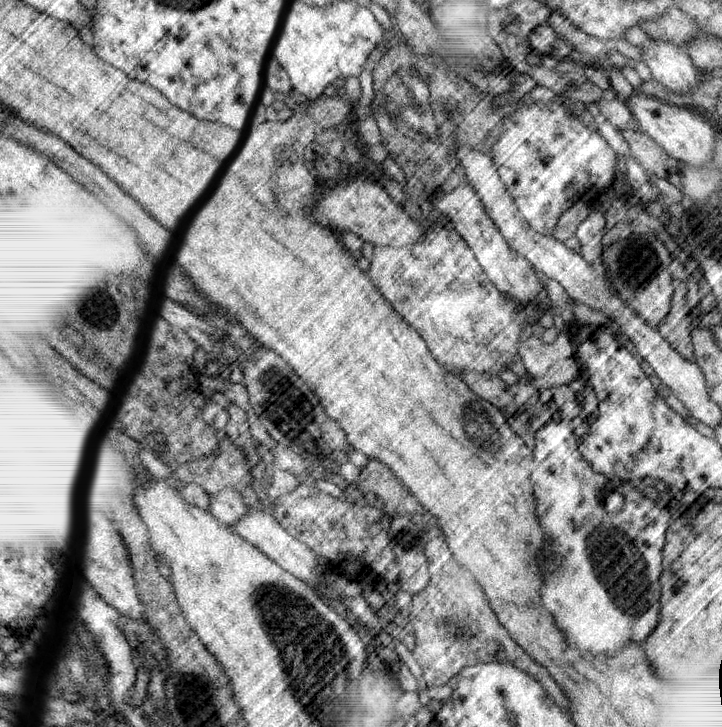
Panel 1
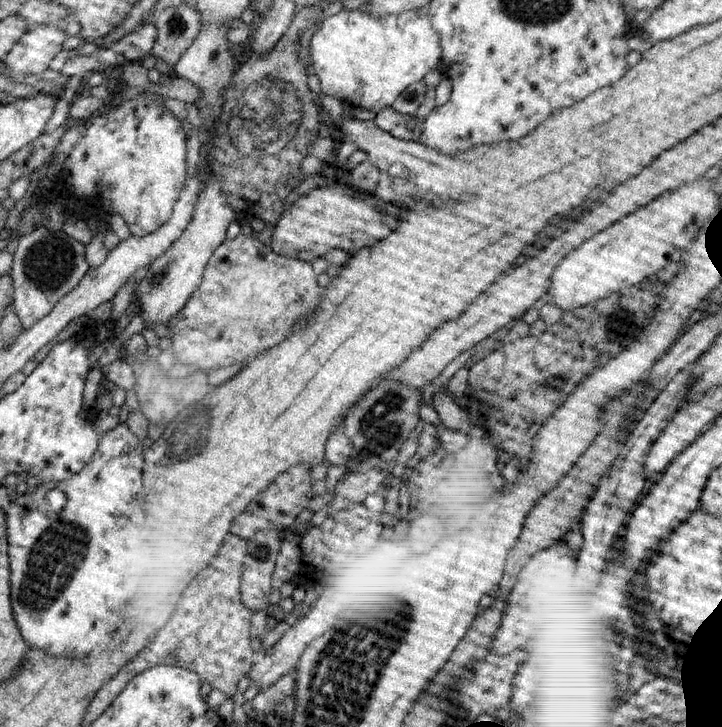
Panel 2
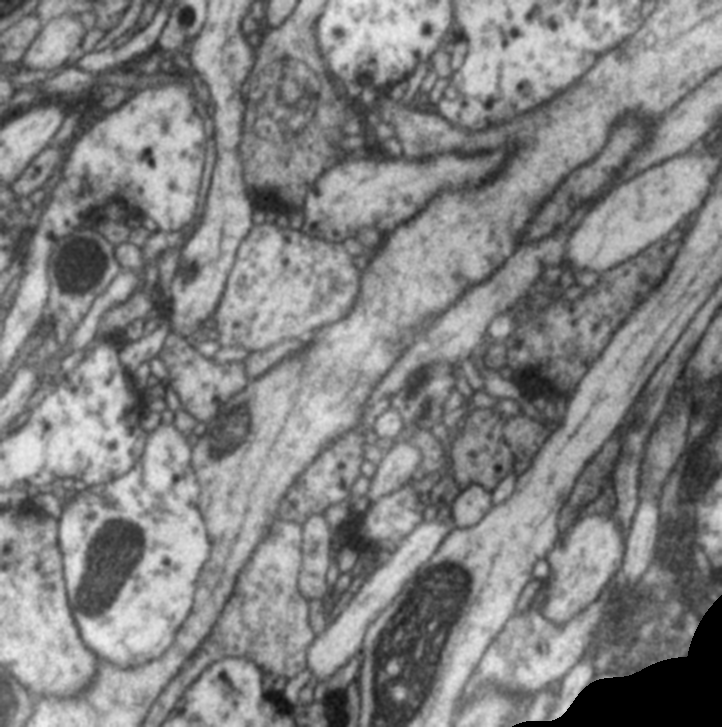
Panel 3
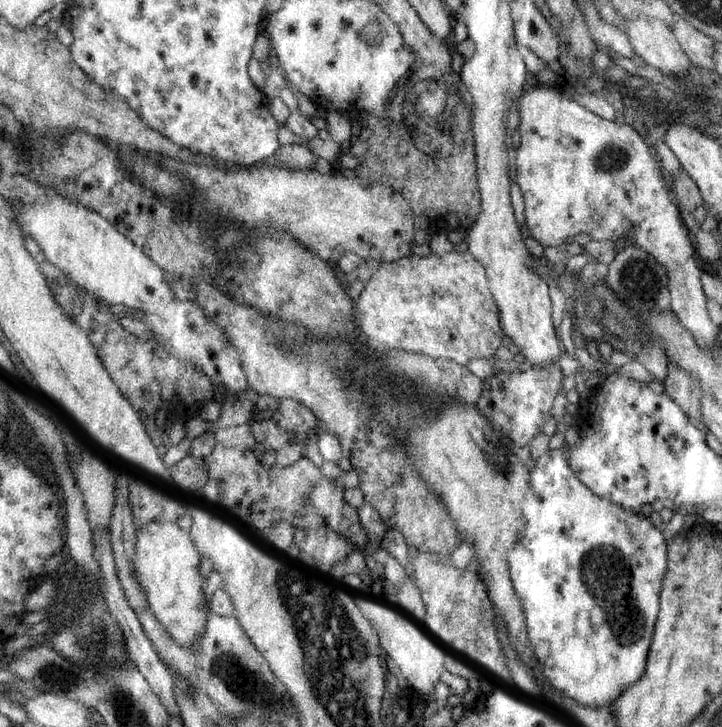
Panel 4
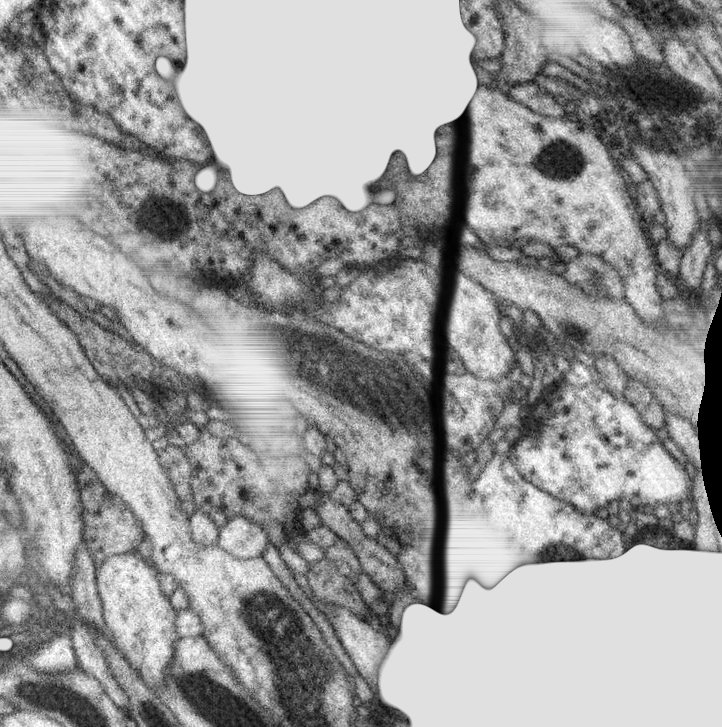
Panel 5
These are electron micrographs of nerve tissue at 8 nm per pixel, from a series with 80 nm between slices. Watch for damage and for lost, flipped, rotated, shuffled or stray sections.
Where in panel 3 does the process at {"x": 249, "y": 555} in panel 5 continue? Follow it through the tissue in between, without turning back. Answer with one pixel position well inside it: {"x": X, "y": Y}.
{"x": 476, "y": 501}

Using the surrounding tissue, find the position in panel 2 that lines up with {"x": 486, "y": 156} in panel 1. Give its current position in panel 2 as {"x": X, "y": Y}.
{"x": 198, "y": 161}

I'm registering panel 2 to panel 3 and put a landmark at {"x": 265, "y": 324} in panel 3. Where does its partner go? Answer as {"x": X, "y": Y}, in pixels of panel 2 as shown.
{"x": 229, "y": 340}

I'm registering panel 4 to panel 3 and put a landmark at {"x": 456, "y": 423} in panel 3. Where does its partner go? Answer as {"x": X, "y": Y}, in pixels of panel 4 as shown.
{"x": 261, "y": 456}

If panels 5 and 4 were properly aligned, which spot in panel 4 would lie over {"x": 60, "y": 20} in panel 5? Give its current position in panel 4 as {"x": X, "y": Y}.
{"x": 84, "y": 22}

